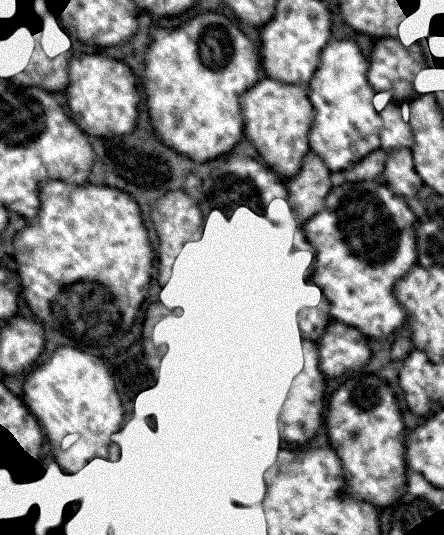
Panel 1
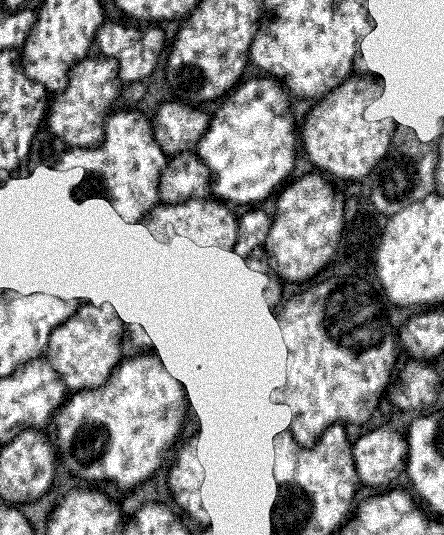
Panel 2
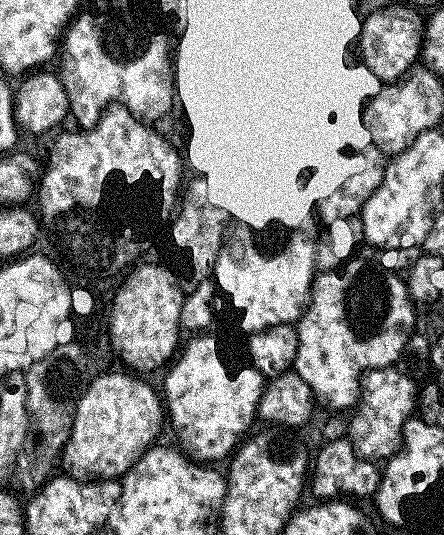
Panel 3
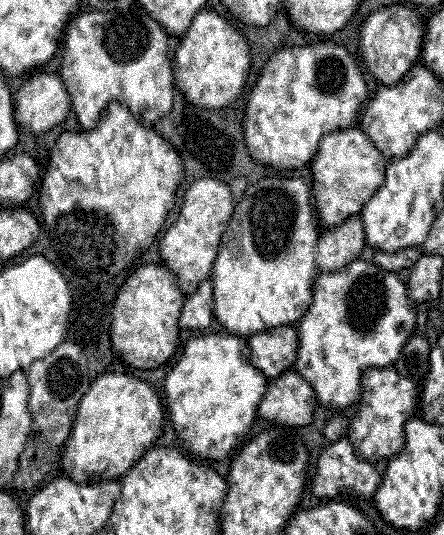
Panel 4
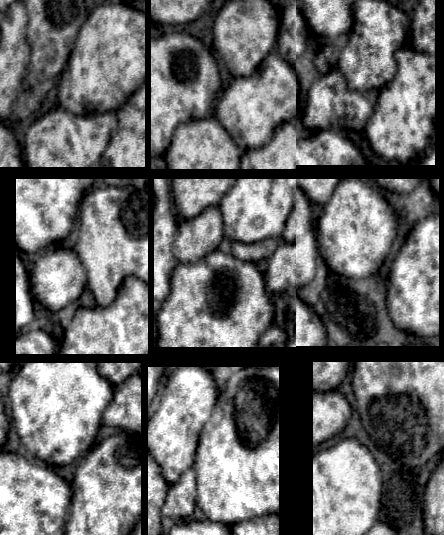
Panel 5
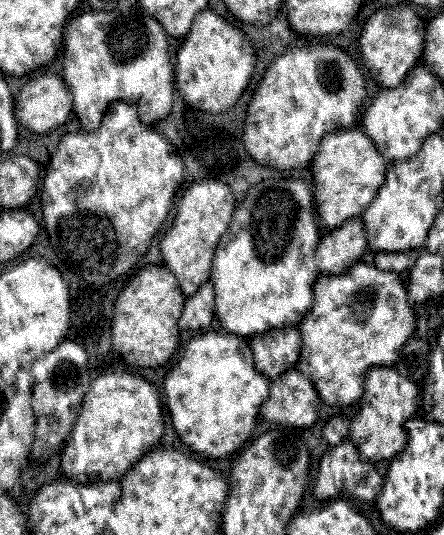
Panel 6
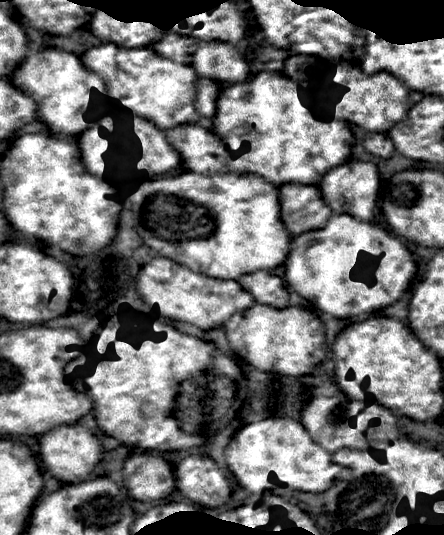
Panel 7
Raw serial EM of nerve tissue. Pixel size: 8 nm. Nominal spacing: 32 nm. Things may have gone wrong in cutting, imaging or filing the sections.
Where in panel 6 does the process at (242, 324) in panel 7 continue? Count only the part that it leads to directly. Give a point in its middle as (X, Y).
(145, 333)

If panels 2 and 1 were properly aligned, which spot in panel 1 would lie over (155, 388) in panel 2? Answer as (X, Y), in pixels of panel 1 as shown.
(199, 131)

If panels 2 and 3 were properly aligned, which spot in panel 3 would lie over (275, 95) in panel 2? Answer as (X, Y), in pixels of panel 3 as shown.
(194, 446)

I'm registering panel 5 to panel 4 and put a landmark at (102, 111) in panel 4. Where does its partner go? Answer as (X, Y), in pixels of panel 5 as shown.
(117, 287)

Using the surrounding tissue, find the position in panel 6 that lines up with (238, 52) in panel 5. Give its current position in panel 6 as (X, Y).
(384, 62)

